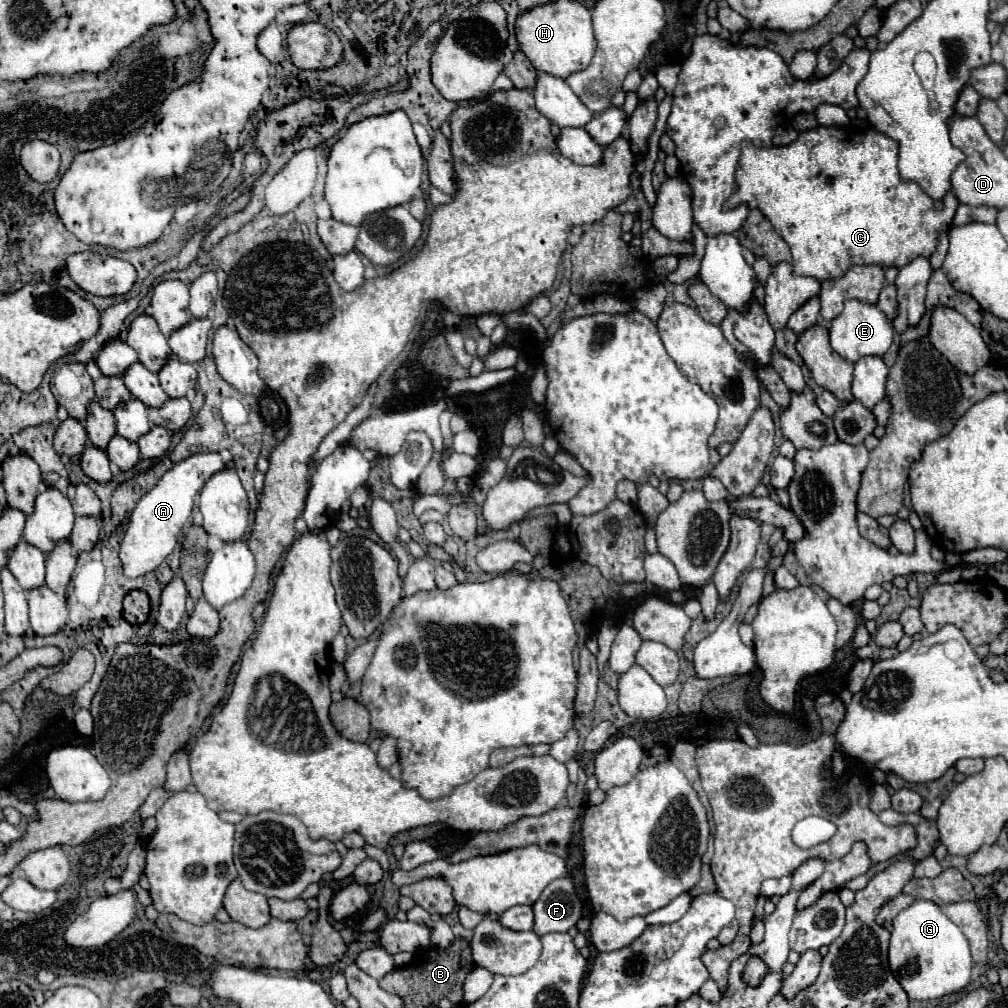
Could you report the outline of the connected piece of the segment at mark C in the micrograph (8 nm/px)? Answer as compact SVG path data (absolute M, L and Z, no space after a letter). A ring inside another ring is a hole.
M818 126L800 132L798 140L788 146L756 148L754 144L742 144L740 164L736 170L738 188L726 202L726 210L748 204L758 208L784 238L792 252L792 266L796 276L812 276L820 282L840 278L850 266L878 264L882 268L902 268L918 256L930 258L936 250L938 230L950 228L959 202L951 193L943 198L943 208L934 210L932 198L916 182L904 182L898 174L898 142L870 128L854 133L854 129L834 126Z

